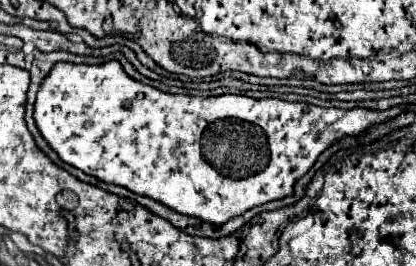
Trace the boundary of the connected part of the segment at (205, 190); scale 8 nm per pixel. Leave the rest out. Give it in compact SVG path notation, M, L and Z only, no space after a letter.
M116 59L102 65L56 63L42 81L34 105L34 119L42 137L64 163L212 225L224 225L228 219L256 205L290 195L296 179L314 165L332 141L344 135L358 135L370 125L396 115L400 115L400 107L386 111L324 109L308 103L252 99L244 95L170 95L132 79Z

